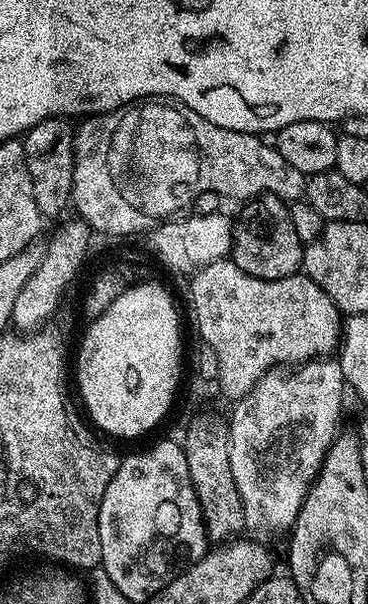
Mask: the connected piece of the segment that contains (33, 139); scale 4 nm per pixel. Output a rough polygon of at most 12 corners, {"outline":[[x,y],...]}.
{"outline":[[67,118],[23,136],[31,192],[42,219],[60,219],[73,197]]}

